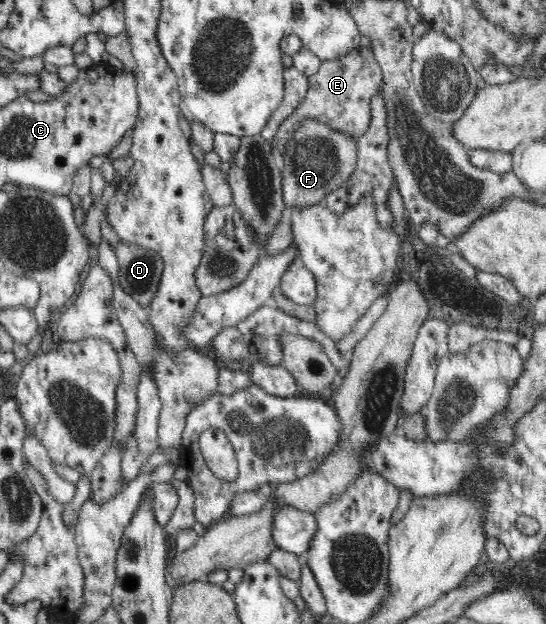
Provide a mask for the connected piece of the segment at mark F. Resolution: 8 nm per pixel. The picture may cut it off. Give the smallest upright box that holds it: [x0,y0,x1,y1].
[282,119,358,211]

